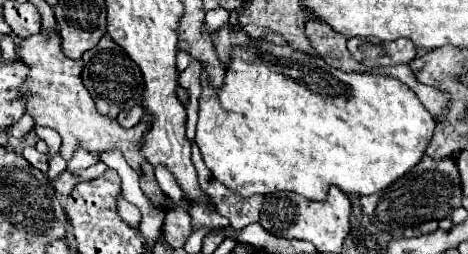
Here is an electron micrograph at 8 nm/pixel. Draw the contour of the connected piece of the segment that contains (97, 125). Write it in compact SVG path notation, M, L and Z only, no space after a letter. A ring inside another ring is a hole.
M54 32L50 36L34 34L34 36L26 38L18 48L18 56L20 56L20 60L28 62L28 66L30 66L30 76L28 76L28 82L24 84L24 92L30 94L26 110L34 118L34 124L48 126L62 136L60 156L66 162L70 162L74 152L80 148L88 150L88 152L98 152L98 154L102 154L106 150L120 150L126 158L126 162L138 172L142 192L148 196L152 206L158 210L164 210L168 198L160 190L160 186L154 178L152 166L148 166L148 162L144 162L144 158L140 158L140 142L142 142L144 130L148 128L148 122L142 120L134 128L126 130L114 118L98 114L96 106L94 106L94 98L82 82L80 62L70 60L62 52L60 38Z

